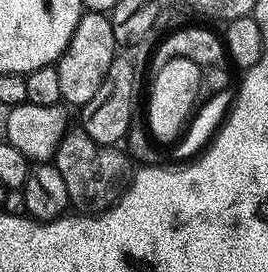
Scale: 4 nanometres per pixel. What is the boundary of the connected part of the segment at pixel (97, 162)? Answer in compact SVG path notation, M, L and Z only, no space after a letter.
M80 127L65 130L55 158L55 166L67 187L69 204L74 210L96 215L109 209L121 198L131 180L130 158L120 148L95 143Z

